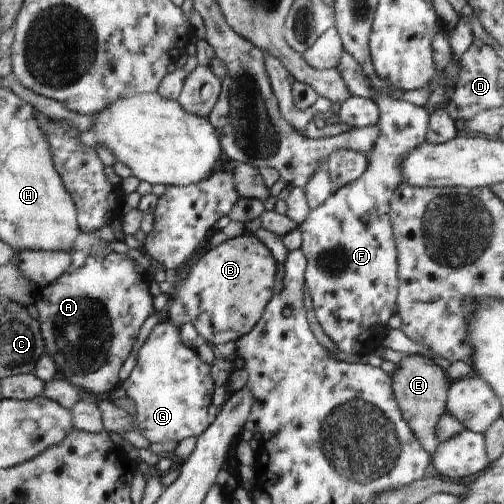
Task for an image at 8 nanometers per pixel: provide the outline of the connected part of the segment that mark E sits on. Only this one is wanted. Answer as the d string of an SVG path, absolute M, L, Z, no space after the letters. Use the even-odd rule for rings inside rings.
M414 354L414 356L403 356L390 378L392 378L392 392L404 420L424 450L430 455L434 454L441 443L436 436L436 426L440 418L448 413L446 402L450 381L446 378L446 371L434 360Z

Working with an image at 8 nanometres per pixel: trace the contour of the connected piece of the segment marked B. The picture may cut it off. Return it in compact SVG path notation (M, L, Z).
M245 232L238 237L226 239L198 258L178 288L173 287L172 278L158 285L161 293L175 293L173 296L184 306L201 341L206 341L216 349L248 334L262 318L265 306L278 288L277 263L259 238Z

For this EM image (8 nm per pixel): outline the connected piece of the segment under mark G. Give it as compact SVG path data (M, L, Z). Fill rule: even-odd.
M158 322L141 346L137 362L130 376L120 382L126 392L126 398L134 403L136 413L133 420L138 424L137 431L153 442L180 442L184 438L198 438L208 428L214 413L212 394L214 380L210 377L209 364L198 358L195 350L187 348L180 339L180 328L172 322Z

